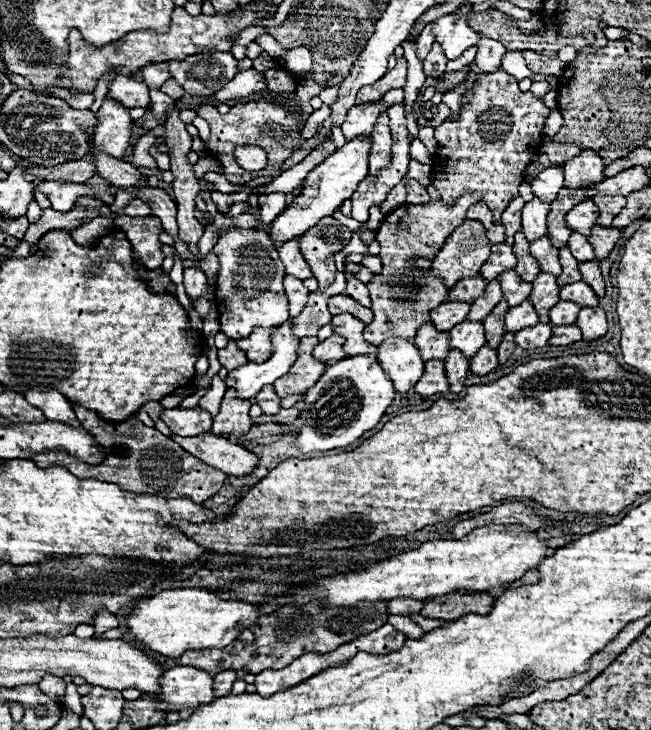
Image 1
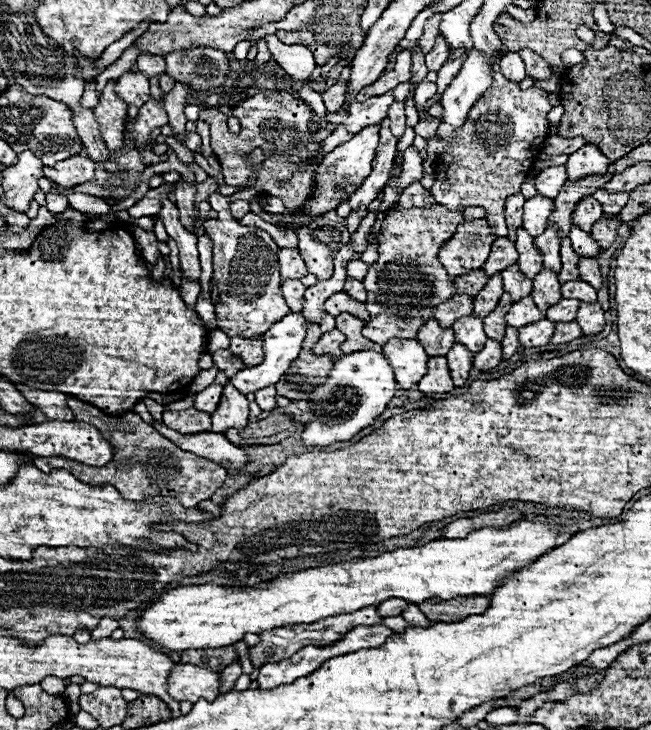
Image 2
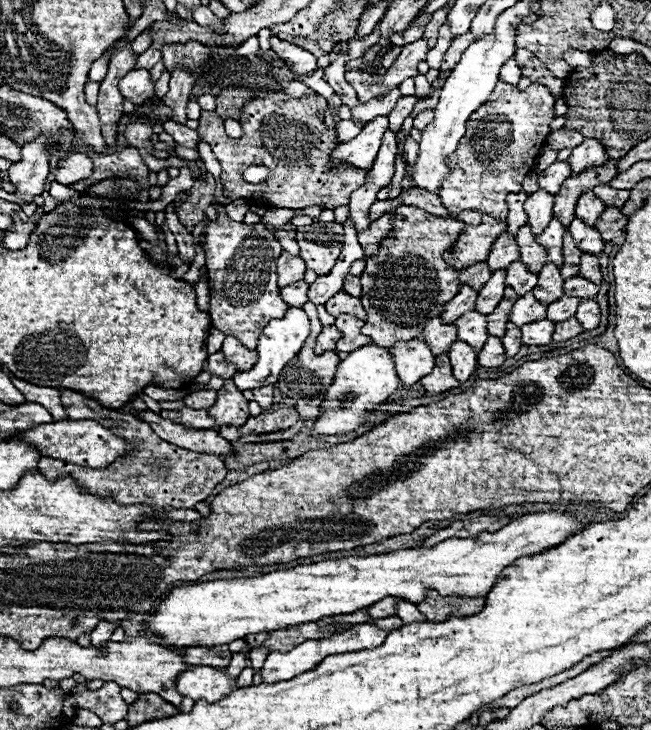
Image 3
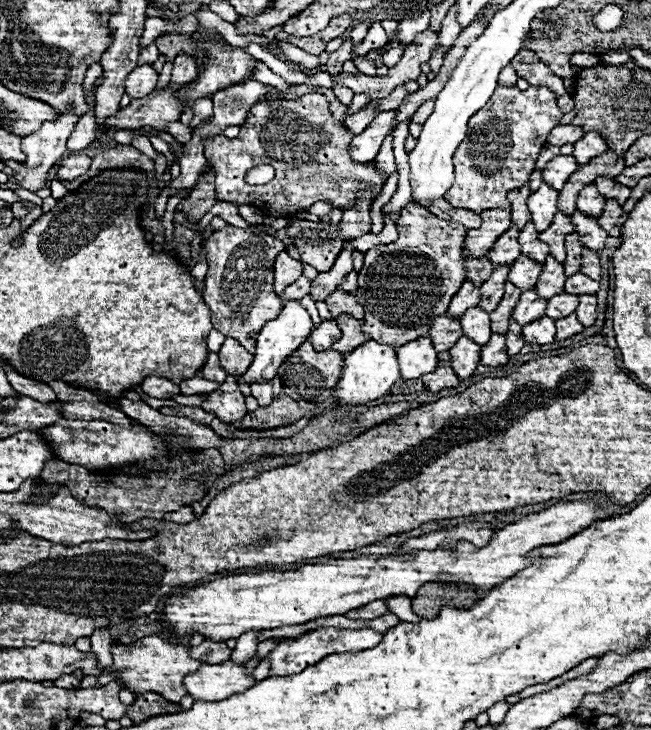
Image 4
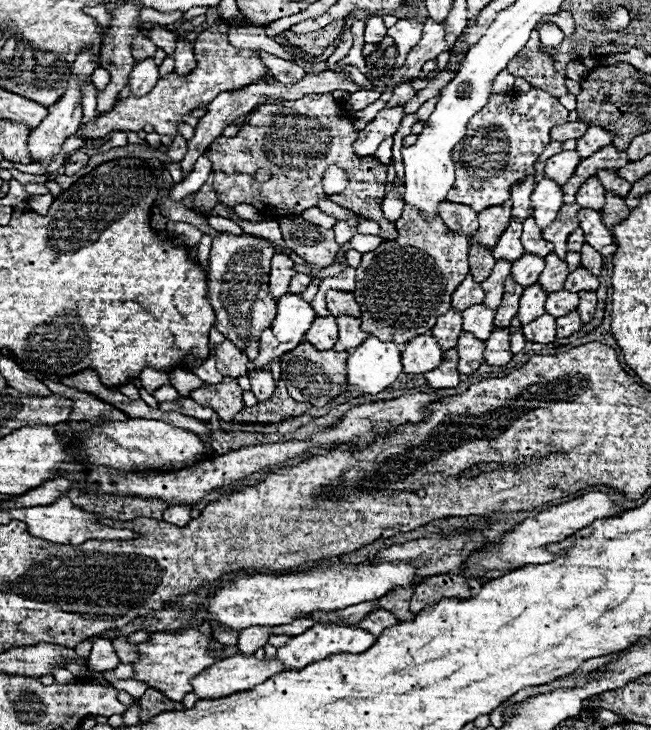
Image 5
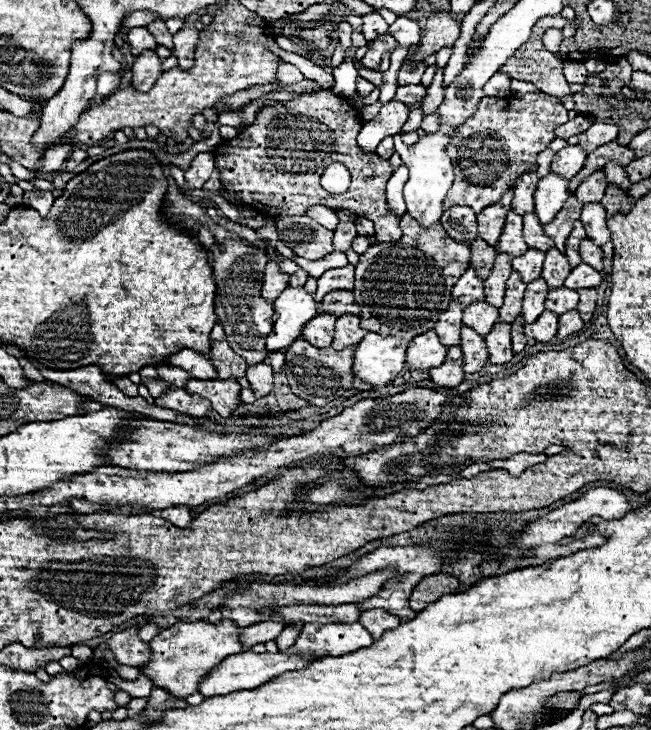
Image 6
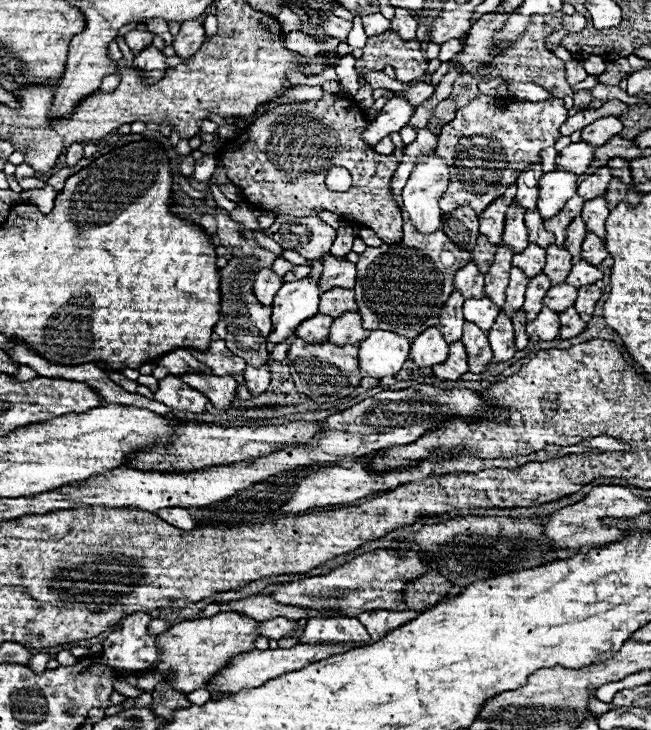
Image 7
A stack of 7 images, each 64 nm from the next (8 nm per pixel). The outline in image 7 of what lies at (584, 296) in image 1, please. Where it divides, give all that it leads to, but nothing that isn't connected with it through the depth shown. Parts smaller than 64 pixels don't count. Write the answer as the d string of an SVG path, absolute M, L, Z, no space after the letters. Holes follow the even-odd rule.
M580 260L580 262L574 264L574 268L570 270L570 276L566 278L566 282L572 284L572 286L576 286L576 288L580 288L580 286L586 286L586 284L596 284L596 282L600 282L602 278L604 278L604 274L602 274L596 266L592 266L592 264Z

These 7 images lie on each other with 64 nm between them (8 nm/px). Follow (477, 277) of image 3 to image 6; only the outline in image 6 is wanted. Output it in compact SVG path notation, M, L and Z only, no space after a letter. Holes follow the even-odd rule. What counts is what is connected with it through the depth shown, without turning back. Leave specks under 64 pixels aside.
M476 238L470 246L472 250L472 268L476 270L476 276L480 280L486 280L486 276L490 274L492 266L494 266L494 260L496 260L496 248L494 246L488 246L482 238Z

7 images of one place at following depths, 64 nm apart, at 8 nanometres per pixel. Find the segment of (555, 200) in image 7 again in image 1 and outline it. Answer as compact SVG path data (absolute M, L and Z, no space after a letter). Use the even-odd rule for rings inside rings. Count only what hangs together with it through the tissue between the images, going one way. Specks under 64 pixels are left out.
M538 198L526 202L522 210L522 232L528 242L538 240L546 234L546 216L550 206L546 202L540 202Z

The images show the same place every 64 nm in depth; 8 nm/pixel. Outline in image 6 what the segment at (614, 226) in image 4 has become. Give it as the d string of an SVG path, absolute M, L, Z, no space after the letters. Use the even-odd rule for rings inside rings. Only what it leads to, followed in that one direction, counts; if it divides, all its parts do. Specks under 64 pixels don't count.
M608 186L604 198L602 198L602 206L606 210L606 218L610 220L612 216L618 216L618 214L624 214L624 212L630 212L632 204L628 202L628 192L622 192L620 188L614 188L614 186Z

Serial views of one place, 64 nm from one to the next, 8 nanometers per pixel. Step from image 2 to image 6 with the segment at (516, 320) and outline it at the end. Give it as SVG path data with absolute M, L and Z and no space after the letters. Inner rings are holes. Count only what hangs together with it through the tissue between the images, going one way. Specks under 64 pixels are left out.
M542 278L540 280L534 280L534 284L528 284L526 286L524 302L522 302L522 316L524 316L524 320L528 324L534 322L544 312L546 292L548 292L548 286L546 286L546 282Z

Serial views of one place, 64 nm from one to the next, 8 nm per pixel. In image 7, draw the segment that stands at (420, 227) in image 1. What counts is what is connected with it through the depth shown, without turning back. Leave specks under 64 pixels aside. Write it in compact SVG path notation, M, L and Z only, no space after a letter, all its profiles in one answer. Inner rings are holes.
M404 218L404 238L398 244L382 244L378 248L366 246L366 250L360 254L360 260L356 264L356 304L358 312L362 316L362 326L366 330L390 330L398 332L406 338L414 338L426 328L432 328L438 324L438 316L442 306L446 304L448 296L452 294L454 286L454 274L472 260L472 254L468 250L460 250L442 230L434 234L422 234L414 228L414 224Z

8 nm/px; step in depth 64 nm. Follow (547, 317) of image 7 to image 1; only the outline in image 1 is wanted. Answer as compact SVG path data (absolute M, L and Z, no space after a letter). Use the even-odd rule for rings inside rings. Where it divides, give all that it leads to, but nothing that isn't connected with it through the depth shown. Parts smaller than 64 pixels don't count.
M536 324L532 328L524 328L516 334L516 346L522 350L534 350L548 344L548 338L552 336L552 326L548 324Z

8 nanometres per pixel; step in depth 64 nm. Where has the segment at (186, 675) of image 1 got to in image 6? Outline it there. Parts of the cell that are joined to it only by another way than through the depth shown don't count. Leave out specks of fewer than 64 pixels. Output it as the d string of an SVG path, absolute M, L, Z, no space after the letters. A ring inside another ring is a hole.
M242 652L242 654L234 654L226 660L222 660L222 664L218 664L218 668L214 668L210 674L206 674L200 684L198 684L198 692L206 698L210 696L224 696L224 694L232 694L238 690L252 690L258 688L260 684L266 684L270 678L282 674L282 672L292 672L298 668L304 668L306 664L310 664L310 660L302 660L300 656L286 656L282 652L274 652L274 654L256 654L256 652Z

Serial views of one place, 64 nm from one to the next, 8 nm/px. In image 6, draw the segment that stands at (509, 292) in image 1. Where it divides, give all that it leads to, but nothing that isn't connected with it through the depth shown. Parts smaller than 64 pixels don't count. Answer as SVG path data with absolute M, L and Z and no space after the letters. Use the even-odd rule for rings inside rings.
M526 250L526 254L512 260L512 266L520 274L524 284L530 284L540 278L542 264L544 264L544 252L534 252L534 250Z

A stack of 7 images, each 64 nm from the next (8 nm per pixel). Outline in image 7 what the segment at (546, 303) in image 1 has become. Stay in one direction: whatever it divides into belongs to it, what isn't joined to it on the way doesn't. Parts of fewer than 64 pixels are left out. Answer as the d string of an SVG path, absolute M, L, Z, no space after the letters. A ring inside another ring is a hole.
M552 244L550 248L546 248L548 256L546 256L546 266L544 266L544 274L550 278L552 284L562 284L566 282L566 276L572 268L570 262L570 252L564 248L558 248L556 244Z

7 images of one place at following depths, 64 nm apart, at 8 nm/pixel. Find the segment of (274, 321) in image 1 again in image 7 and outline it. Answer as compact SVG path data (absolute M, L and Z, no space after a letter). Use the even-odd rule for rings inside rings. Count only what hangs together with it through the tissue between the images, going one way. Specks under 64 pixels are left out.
M230 256L226 260L226 264L220 268L220 314L226 322L228 328L228 336L226 336L226 344L228 348L246 360L246 364L266 364L268 362L268 334L272 332L272 324L270 324L270 316L272 316L272 308L270 306L262 306L256 298L254 298L254 288L252 288L252 278L256 276L256 272L260 270L260 266L256 264L256 258L250 256Z

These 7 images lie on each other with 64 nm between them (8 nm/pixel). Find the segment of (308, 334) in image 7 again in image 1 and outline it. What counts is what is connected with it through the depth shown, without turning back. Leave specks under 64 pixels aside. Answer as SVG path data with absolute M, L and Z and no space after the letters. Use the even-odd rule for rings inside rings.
M334 334L314 348L314 358L320 362L326 362L326 364L342 360L342 358L346 358L346 352L342 350L342 346L344 346L344 338Z

